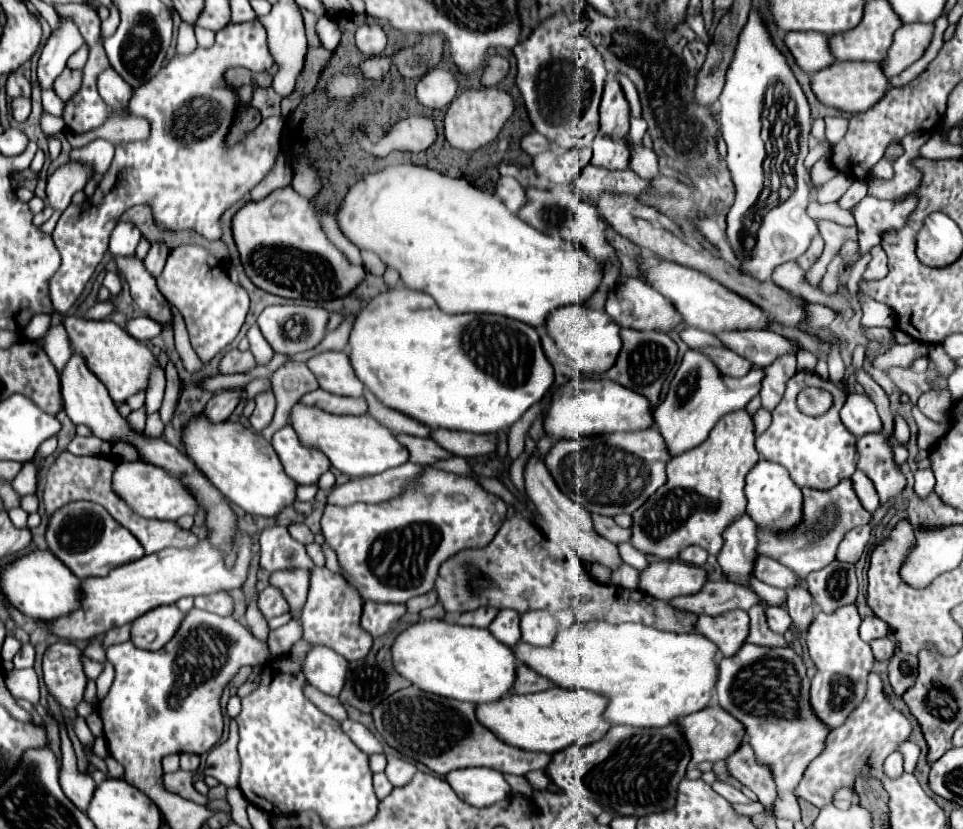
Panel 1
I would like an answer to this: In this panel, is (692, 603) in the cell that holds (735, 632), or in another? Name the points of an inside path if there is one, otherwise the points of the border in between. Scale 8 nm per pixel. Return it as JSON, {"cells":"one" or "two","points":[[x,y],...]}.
{"cells":"two","points":[[699,615],[719,616],[722,615],[724,612],[734,611],[735,609],[747,611]]}

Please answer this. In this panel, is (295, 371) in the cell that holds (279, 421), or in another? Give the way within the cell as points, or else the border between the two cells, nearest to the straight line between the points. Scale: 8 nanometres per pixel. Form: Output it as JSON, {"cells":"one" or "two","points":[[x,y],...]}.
{"cells":"one","points":[[292,396]]}

